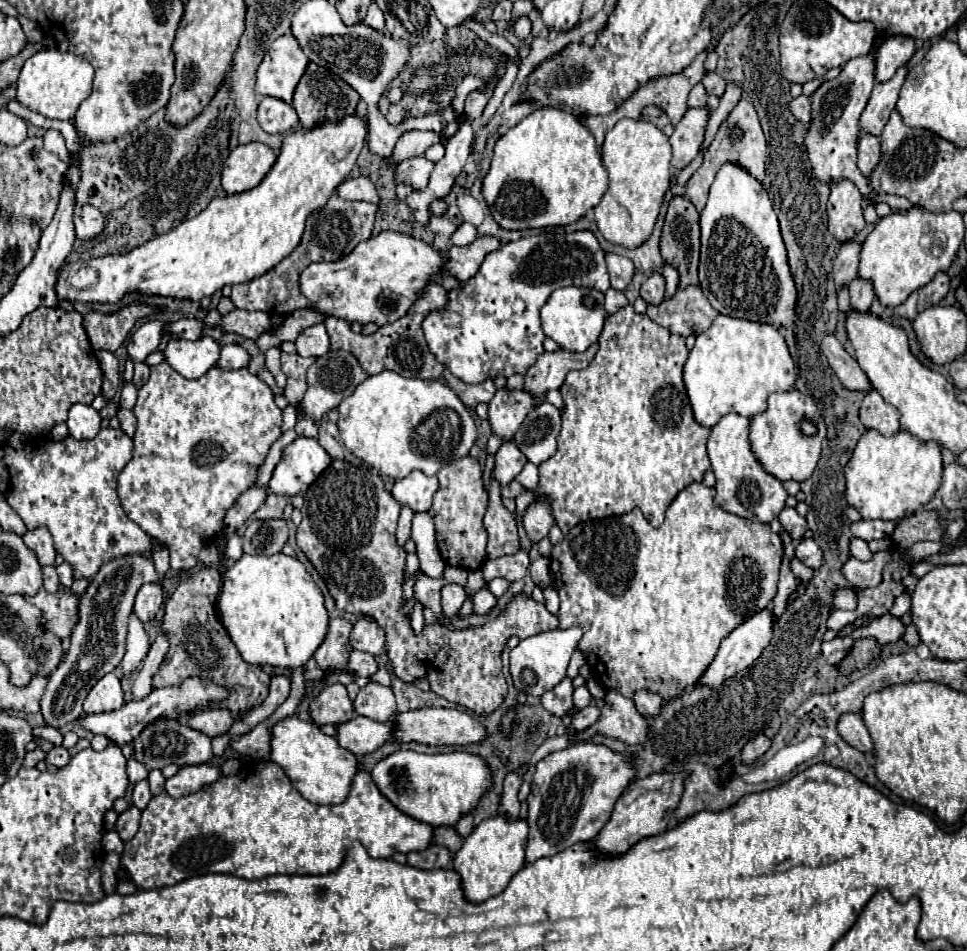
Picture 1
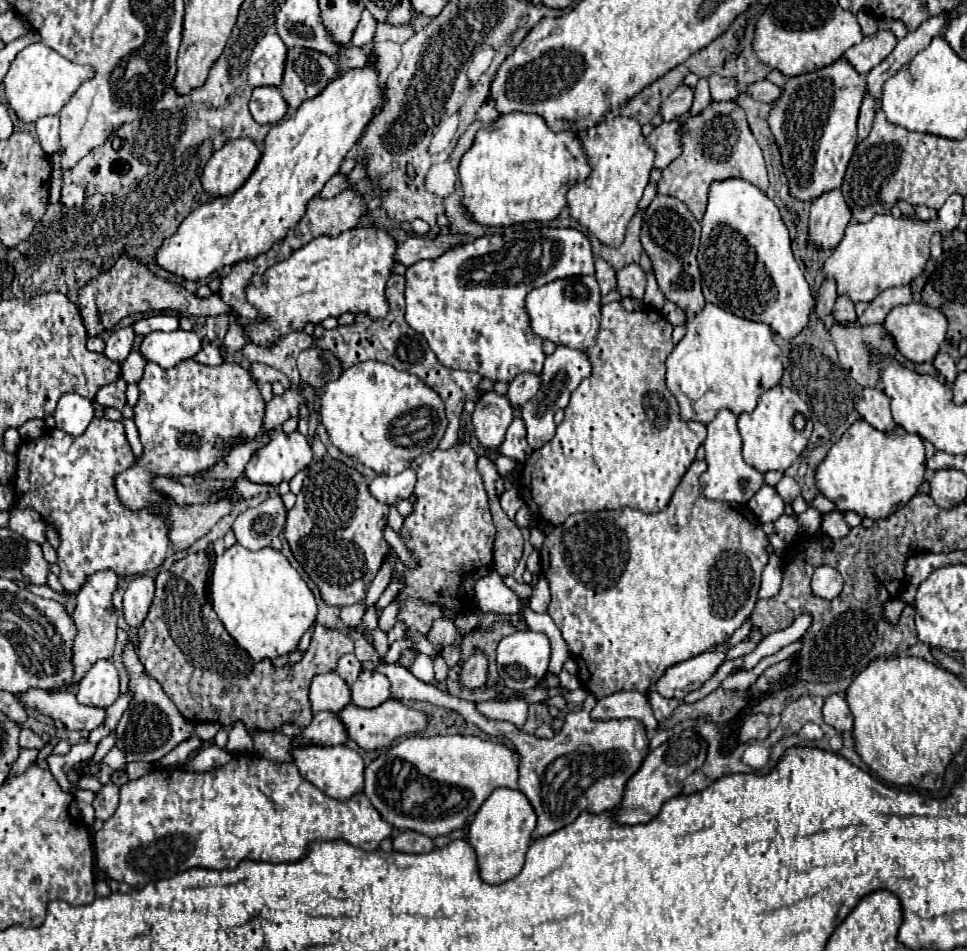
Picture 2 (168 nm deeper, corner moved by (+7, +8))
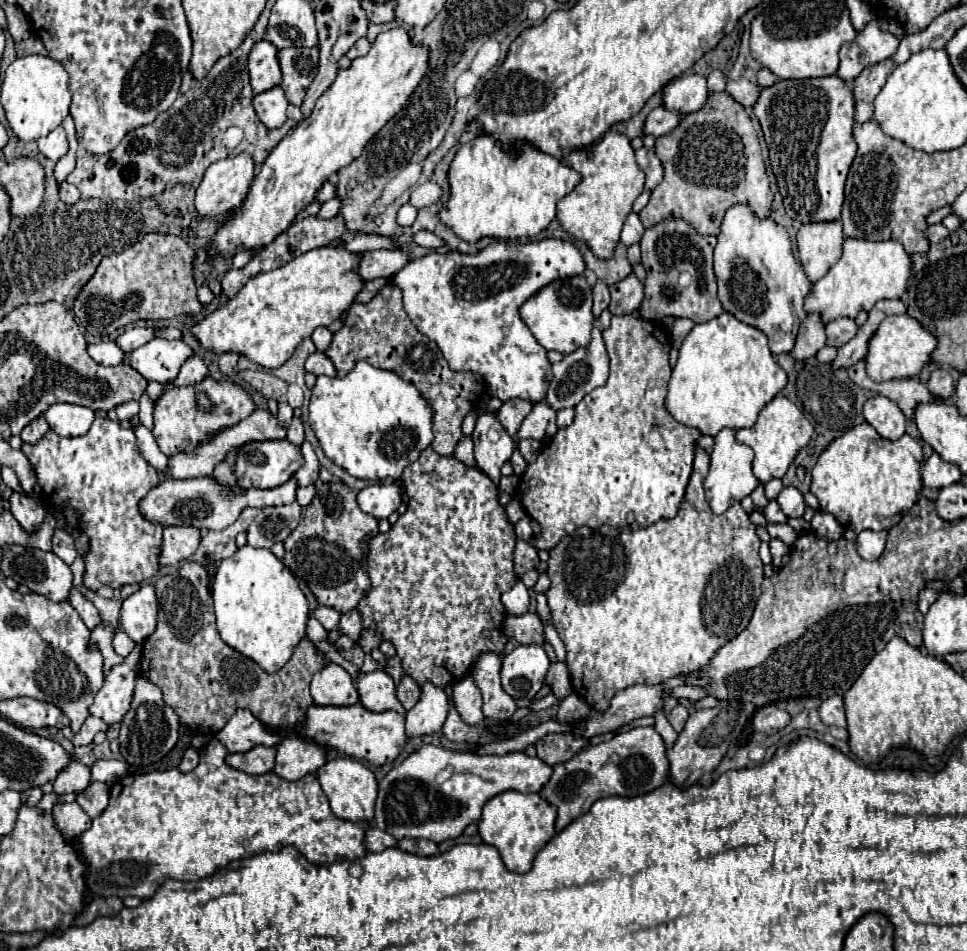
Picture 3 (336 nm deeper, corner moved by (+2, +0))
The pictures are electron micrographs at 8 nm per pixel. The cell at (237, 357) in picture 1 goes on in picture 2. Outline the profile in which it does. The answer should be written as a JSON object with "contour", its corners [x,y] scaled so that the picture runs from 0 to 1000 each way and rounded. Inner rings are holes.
{"contour":[[[213,360],[213,362],[209,364],[209,368],[201,374],[201,379],[203,379],[203,381],[209,381],[209,383],[215,383],[215,385],[225,385],[225,383],[232,381],[228,366],[221,364],[221,362],[217,362],[217,360]]]}

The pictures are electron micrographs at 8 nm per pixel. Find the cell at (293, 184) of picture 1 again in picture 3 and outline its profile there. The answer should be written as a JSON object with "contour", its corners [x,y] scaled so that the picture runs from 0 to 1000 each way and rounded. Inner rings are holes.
{"contour":[[[413,27],[394,34],[377,59],[363,63],[361,72],[351,74],[346,86],[328,105],[320,126],[305,132],[280,158],[262,189],[253,215],[220,248],[218,265],[235,271],[247,263],[274,261],[284,248],[295,244],[307,223],[324,212],[334,191],[351,177],[363,172],[377,151],[417,114],[423,99],[442,78],[444,57],[442,48],[427,46],[423,34]]]}

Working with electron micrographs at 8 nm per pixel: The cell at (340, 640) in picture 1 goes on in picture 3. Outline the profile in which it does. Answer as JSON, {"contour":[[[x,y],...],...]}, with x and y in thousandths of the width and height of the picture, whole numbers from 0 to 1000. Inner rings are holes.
{"contour":[[[191,591],[183,601],[173,604],[160,612],[162,633],[164,633],[164,654],[160,665],[148,675],[146,686],[146,711],[158,717],[166,728],[173,742],[181,747],[185,759],[195,768],[212,774],[224,772],[241,753],[243,744],[260,747],[274,763],[282,768],[297,768],[303,763],[311,763],[315,757],[315,747],[324,740],[324,732],[320,728],[320,717],[326,707],[335,700],[334,692],[328,687],[326,678],[314,670],[306,680],[302,692],[295,698],[295,702],[286,705],[284,709],[276,709],[270,705],[262,694],[247,688],[245,683],[237,681],[222,656],[220,656],[220,629],[218,629],[218,610],[214,599],[208,593]]]}

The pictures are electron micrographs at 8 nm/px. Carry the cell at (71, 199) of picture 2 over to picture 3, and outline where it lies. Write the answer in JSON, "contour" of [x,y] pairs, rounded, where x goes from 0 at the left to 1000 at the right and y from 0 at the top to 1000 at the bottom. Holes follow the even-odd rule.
{"contour":[[[63,191],[63,193],[61,193],[61,208],[63,208],[67,215],[78,215],[78,212],[84,208],[84,204],[82,204],[80,196],[75,196],[75,193],[71,193],[71,191]]]}

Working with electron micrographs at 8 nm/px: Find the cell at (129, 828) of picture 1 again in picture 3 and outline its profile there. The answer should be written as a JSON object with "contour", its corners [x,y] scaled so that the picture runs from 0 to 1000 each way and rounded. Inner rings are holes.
{"contour":[[[94,822],[86,833],[80,835],[78,843],[88,852],[90,858],[102,858],[113,843],[113,826],[107,822]]]}

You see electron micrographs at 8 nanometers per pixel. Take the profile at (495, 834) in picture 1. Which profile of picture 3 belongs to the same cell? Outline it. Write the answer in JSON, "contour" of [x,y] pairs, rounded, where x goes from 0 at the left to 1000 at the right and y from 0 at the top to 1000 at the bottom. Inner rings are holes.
{"contour":[[[526,831],[514,835],[502,845],[495,862],[495,877],[502,887],[508,887],[516,894],[526,915],[547,917],[553,898],[574,879],[574,860],[576,860],[576,850],[570,848],[557,835],[541,835]]]}

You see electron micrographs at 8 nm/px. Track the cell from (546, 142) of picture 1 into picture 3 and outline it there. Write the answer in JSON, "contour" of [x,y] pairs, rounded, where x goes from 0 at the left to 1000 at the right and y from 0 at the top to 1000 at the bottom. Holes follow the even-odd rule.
{"contour":[[[502,141],[475,154],[462,185],[466,206],[454,231],[485,257],[502,248],[520,252],[555,248],[574,229],[576,212],[601,191],[593,177],[551,154],[543,151],[539,162],[531,164]]]}

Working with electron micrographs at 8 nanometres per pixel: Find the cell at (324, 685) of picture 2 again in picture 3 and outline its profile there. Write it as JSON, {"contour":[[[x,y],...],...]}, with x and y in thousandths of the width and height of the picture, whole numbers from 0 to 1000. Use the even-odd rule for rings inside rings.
{"contour":[[[338,698],[324,711],[322,730],[330,742],[363,742],[371,738],[365,713],[349,698]]]}

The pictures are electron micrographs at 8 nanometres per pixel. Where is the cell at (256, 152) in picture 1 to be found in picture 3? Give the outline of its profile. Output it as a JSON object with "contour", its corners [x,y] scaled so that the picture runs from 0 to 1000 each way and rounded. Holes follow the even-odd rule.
{"contour":[[[245,162],[245,164],[237,164],[231,166],[226,170],[220,170],[214,179],[212,185],[206,193],[206,198],[202,200],[202,219],[210,229],[222,229],[226,225],[239,223],[243,219],[247,219],[257,202],[257,196],[262,191],[264,185],[264,172],[260,168],[257,162]]]}

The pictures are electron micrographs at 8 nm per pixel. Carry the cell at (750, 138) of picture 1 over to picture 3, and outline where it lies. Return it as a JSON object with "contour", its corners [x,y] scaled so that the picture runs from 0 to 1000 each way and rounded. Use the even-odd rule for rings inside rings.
{"contour":[[[752,97],[735,99],[725,116],[706,122],[696,139],[681,143],[675,158],[688,183],[684,193],[675,198],[671,215],[661,223],[667,240],[692,229],[702,229],[727,248],[741,248],[750,223],[760,215],[772,215],[787,231],[797,225],[799,204],[783,139],[770,114]]]}

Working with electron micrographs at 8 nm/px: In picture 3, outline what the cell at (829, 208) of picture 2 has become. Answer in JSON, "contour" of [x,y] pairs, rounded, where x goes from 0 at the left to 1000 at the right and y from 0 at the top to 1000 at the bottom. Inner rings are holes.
{"contour":[[[870,233],[861,236],[830,236],[824,244],[824,263],[828,280],[837,297],[845,297],[870,269],[872,257]]]}

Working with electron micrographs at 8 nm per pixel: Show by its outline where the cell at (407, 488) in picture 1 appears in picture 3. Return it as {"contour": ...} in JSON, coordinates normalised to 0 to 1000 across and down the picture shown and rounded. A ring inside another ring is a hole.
{"contour":[[[406,507],[386,509],[386,511],[380,511],[369,517],[369,530],[377,540],[382,540],[390,547],[400,545],[402,540],[406,540],[413,534],[415,517],[417,517],[417,513],[413,513]]]}

